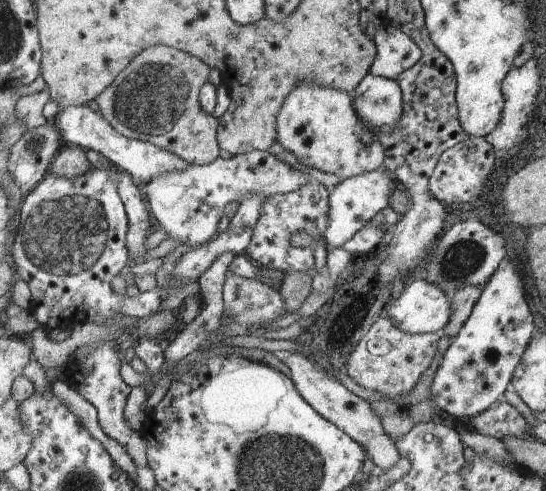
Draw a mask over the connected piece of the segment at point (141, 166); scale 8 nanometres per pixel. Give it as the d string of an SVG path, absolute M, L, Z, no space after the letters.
M67 106L61 109L60 114L53 120L56 128L60 130L62 139L66 146L76 145L85 151L94 150L103 154L112 165L119 170L130 173L131 176L142 184L150 184L150 180L154 180L156 176L162 174L173 173L178 170L186 170L192 168L190 162L186 162L184 158L180 158L178 154L170 152L170 150L161 149L154 143L141 141L140 139L132 139L118 132L109 122L100 114L100 111L92 110L90 106Z

